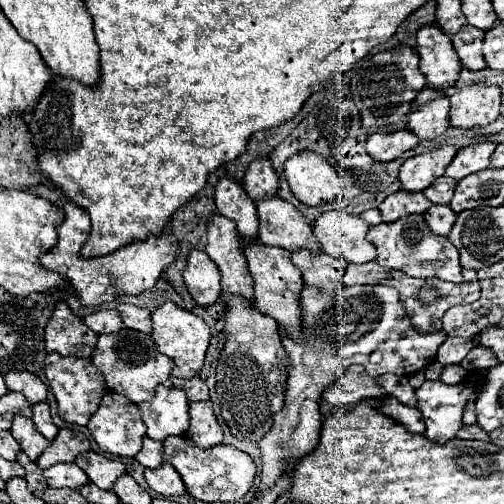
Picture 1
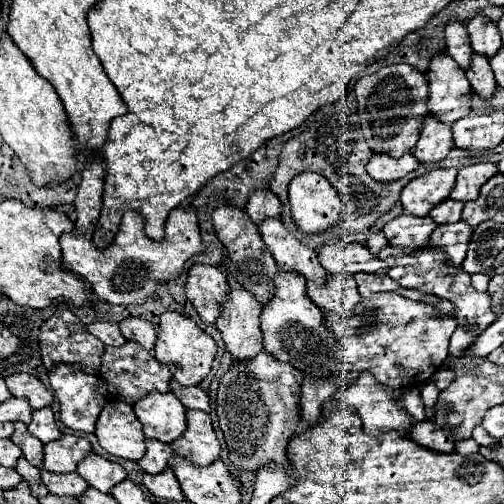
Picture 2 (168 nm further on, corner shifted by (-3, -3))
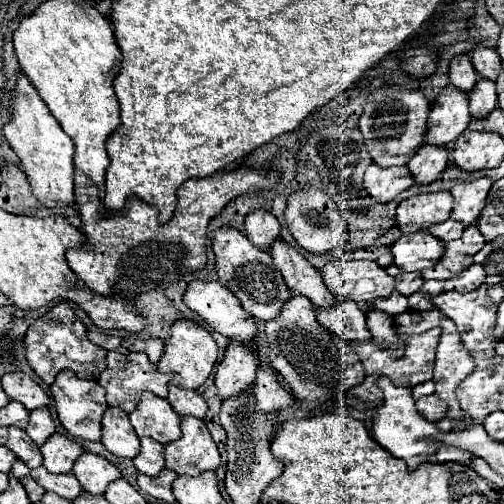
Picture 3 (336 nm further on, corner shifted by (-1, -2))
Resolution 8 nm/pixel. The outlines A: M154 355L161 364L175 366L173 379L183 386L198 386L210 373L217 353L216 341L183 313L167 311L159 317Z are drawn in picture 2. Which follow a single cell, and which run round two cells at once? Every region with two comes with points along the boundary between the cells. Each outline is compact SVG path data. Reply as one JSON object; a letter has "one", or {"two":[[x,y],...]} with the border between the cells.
{"A":"one"}

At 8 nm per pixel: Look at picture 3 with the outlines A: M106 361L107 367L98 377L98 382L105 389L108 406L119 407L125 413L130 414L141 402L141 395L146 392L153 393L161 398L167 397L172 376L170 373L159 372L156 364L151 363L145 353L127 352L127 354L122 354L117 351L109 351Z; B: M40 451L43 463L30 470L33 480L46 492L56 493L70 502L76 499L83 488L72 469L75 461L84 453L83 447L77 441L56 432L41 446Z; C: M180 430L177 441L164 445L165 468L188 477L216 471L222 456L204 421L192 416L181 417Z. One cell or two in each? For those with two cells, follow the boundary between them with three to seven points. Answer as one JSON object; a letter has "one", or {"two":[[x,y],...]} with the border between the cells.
{"A":"one","B":{"two":[[41,466],[44,466],[53,473],[71,472]]},"C":"one"}

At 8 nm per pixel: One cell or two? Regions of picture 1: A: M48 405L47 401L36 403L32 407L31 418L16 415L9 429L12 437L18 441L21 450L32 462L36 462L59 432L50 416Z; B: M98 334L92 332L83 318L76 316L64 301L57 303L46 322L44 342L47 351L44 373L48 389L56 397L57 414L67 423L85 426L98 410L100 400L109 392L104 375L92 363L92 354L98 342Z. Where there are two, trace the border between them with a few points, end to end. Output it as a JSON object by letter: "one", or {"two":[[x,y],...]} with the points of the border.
{"A":{"two":[[31,418],[30,420],[35,429],[50,441]]},"B":{"two":[[47,353],[55,351],[63,355],[90,358]]}}

